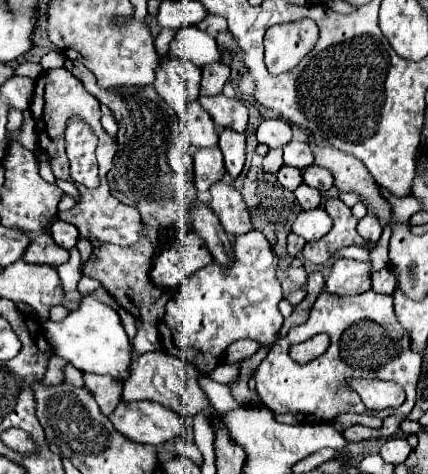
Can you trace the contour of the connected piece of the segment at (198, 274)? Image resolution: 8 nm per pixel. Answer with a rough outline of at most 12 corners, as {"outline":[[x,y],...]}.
{"outline":[[235,237],[173,293],[161,351],[201,375],[239,339],[273,345],[283,325],[277,255]]}

